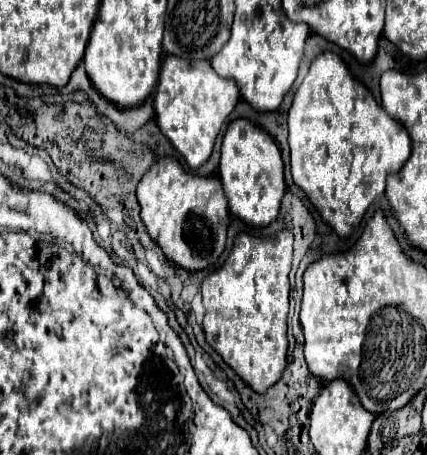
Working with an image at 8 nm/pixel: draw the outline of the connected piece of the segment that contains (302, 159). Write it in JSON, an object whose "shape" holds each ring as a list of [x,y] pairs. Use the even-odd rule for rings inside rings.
{"shape":[[[331,51],[321,53],[311,63],[309,73],[295,93],[287,125],[291,147],[291,175],[295,185],[305,191],[327,225],[331,225],[341,237],[349,237],[361,223],[373,199],[385,191],[387,175],[401,171],[401,167],[409,159],[409,133],[405,131],[405,127],[401,127],[401,123],[395,123],[395,119],[385,113],[385,109],[373,99],[371,91],[361,81],[357,81],[345,67],[345,63]]]}

